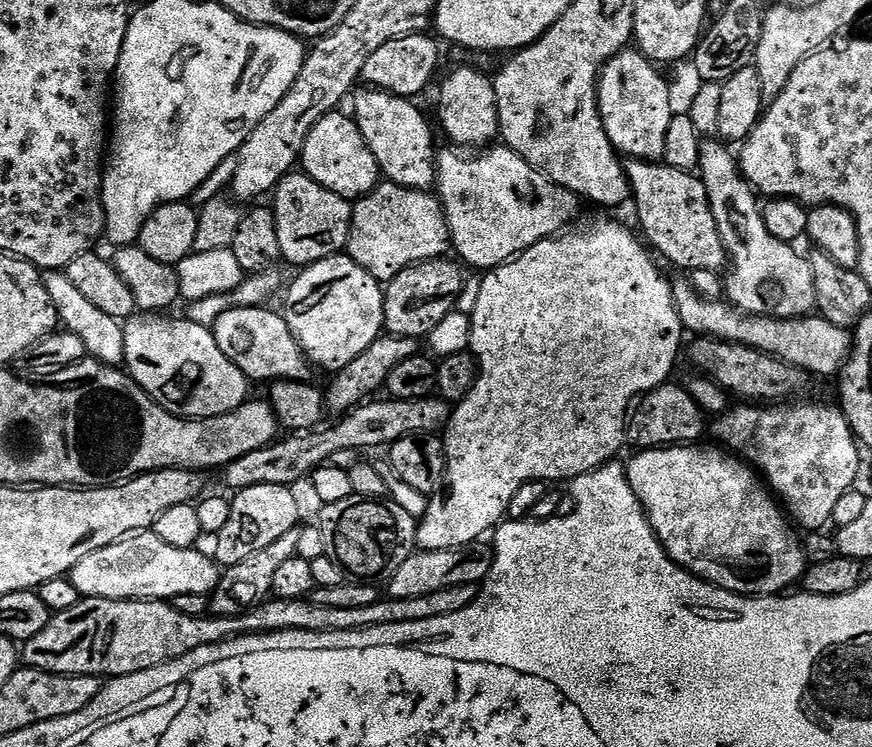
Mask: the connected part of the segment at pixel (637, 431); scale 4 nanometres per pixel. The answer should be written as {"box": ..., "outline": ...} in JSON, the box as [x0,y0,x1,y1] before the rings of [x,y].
{"box":[626,382,706,450],"outline":[[[673,382],[659,384],[652,392],[639,397],[638,403],[631,409],[630,415],[626,421],[626,440],[629,445],[633,444],[633,449],[643,450],[645,448],[671,448],[673,446],[688,446],[704,432],[704,420],[706,414],[698,406],[698,402],[690,393],[687,387],[680,388]]]}

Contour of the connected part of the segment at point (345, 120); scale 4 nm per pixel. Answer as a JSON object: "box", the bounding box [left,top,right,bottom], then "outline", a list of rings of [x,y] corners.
{"box":[299,110,382,202],"outline":[[[340,110],[329,112],[312,127],[299,163],[305,176],[344,200],[355,202],[382,183],[382,173],[374,154],[370,154],[370,146],[366,146],[366,138],[362,138],[355,119],[351,115],[343,116],[342,113]]]}

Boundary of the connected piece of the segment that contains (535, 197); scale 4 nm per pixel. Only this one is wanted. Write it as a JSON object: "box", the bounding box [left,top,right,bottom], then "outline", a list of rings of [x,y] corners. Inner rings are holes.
{"box":[435,146,581,270],"outline":[[[488,146],[477,156],[463,156],[463,151],[441,151],[436,157],[435,195],[444,208],[444,217],[452,235],[451,247],[455,255],[469,269],[491,270],[516,259],[521,252],[532,248],[538,241],[555,237],[569,227],[568,223],[580,212],[581,197],[558,186],[553,180],[530,166],[518,153],[507,146]]]}

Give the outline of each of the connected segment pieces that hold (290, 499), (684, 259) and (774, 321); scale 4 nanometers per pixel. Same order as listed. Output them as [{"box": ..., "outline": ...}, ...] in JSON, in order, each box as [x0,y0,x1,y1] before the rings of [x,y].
[{"box":[214,486,301,569],"outline":[[[250,486],[239,489],[231,497],[230,519],[214,536],[214,559],[221,569],[242,562],[242,558],[250,558],[250,554],[258,554],[258,550],[266,550],[270,542],[278,542],[282,534],[293,531],[301,523],[300,504],[292,492],[295,491],[288,486]]]},{"box":[624,159,729,274],"outline":[[[633,159],[624,164],[624,174],[628,178],[631,203],[636,203],[639,231],[653,249],[656,247],[674,267],[685,268],[689,273],[710,270],[720,274],[729,267],[728,251],[718,234],[699,175],[674,170],[663,162]]]},{"box":[672,282,852,377],"outline":[[[688,282],[672,284],[672,299],[676,301],[680,321],[693,337],[741,344],[747,348],[765,352],[775,360],[780,360],[791,368],[798,368],[805,374],[813,372],[816,376],[835,377],[844,367],[848,353],[852,351],[849,329],[832,325],[819,314],[798,316],[795,320],[751,316],[748,312],[739,312],[727,302],[702,298]]]}]

